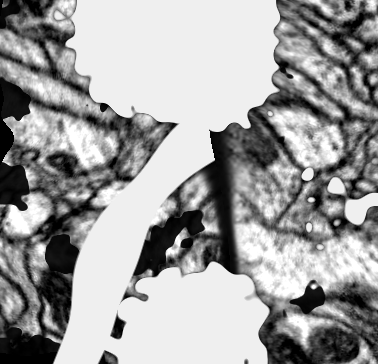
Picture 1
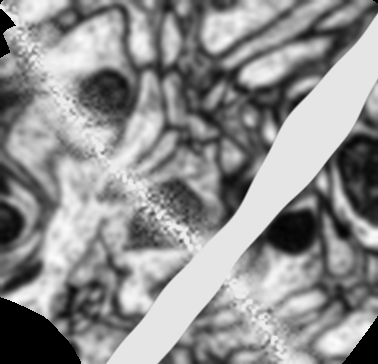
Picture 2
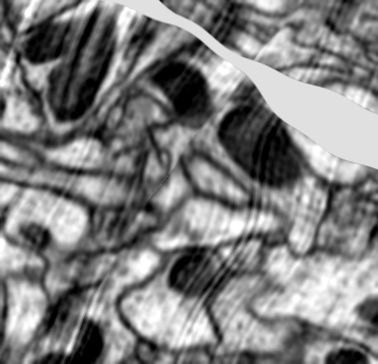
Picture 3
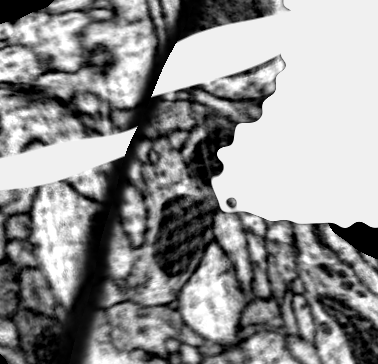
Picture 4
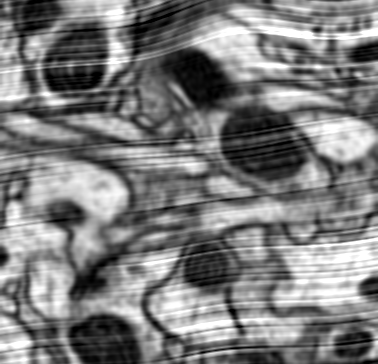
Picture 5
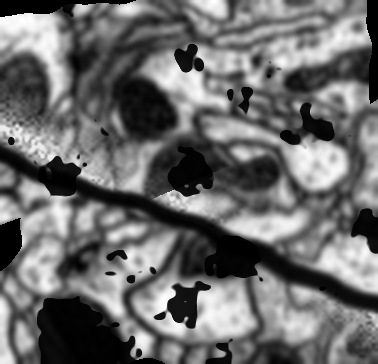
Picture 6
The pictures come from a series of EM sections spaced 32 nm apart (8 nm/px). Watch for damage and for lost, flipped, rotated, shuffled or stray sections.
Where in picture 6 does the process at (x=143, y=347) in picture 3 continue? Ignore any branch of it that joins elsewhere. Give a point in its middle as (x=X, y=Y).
(x=170, y=353)

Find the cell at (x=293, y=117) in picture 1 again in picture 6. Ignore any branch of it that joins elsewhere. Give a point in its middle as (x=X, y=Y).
(x=314, y=164)

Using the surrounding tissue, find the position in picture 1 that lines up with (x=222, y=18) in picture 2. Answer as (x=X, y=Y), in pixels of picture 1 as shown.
(x=86, y=157)

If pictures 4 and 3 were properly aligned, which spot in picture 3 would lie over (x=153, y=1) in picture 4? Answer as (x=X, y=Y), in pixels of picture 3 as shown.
(x=13, y=174)

